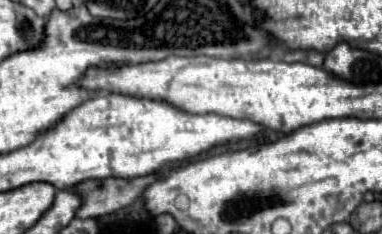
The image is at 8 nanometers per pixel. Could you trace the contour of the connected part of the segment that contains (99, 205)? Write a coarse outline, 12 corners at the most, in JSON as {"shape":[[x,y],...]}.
{"shape":[[160,174],[86,180],[78,218],[114,214],[144,196]]}

